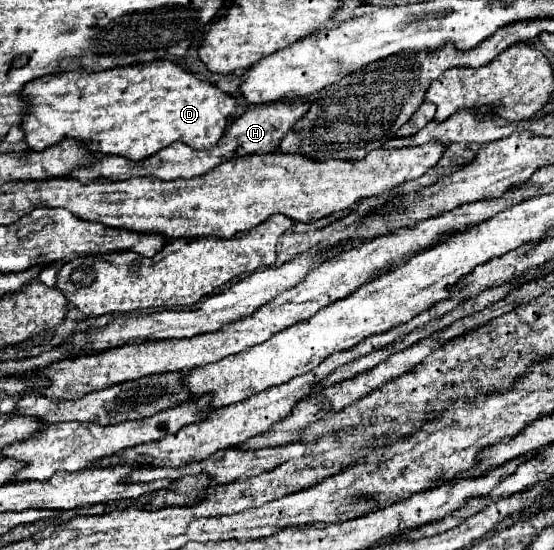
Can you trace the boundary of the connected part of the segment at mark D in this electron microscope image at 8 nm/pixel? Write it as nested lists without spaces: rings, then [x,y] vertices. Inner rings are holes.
[[[154,60],[150,64],[118,66],[100,72],[56,70],[26,84],[24,98],[30,100],[30,112],[22,120],[26,142],[32,150],[44,150],[64,138],[88,142],[92,152],[116,154],[130,160],[142,160],[154,152],[182,142],[196,150],[214,148],[228,118],[236,112],[236,98],[224,94],[218,86],[196,78],[172,60]]]

